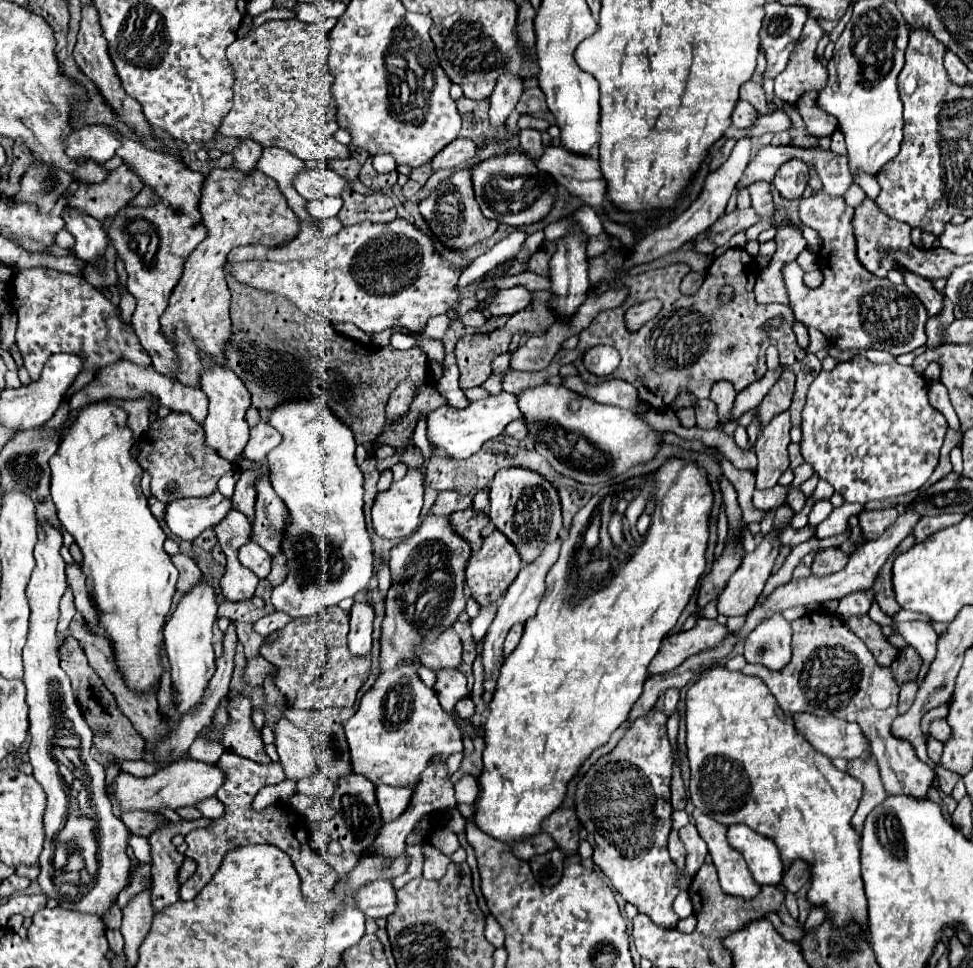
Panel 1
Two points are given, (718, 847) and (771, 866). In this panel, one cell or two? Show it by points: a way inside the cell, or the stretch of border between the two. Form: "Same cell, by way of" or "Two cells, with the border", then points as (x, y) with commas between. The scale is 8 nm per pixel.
Two cells, with the border (728, 826), (727, 841), (733, 849), (736, 849), (743, 856), (743, 859), (749, 866), (749, 871), (753, 874), (753, 879), (762, 886)

